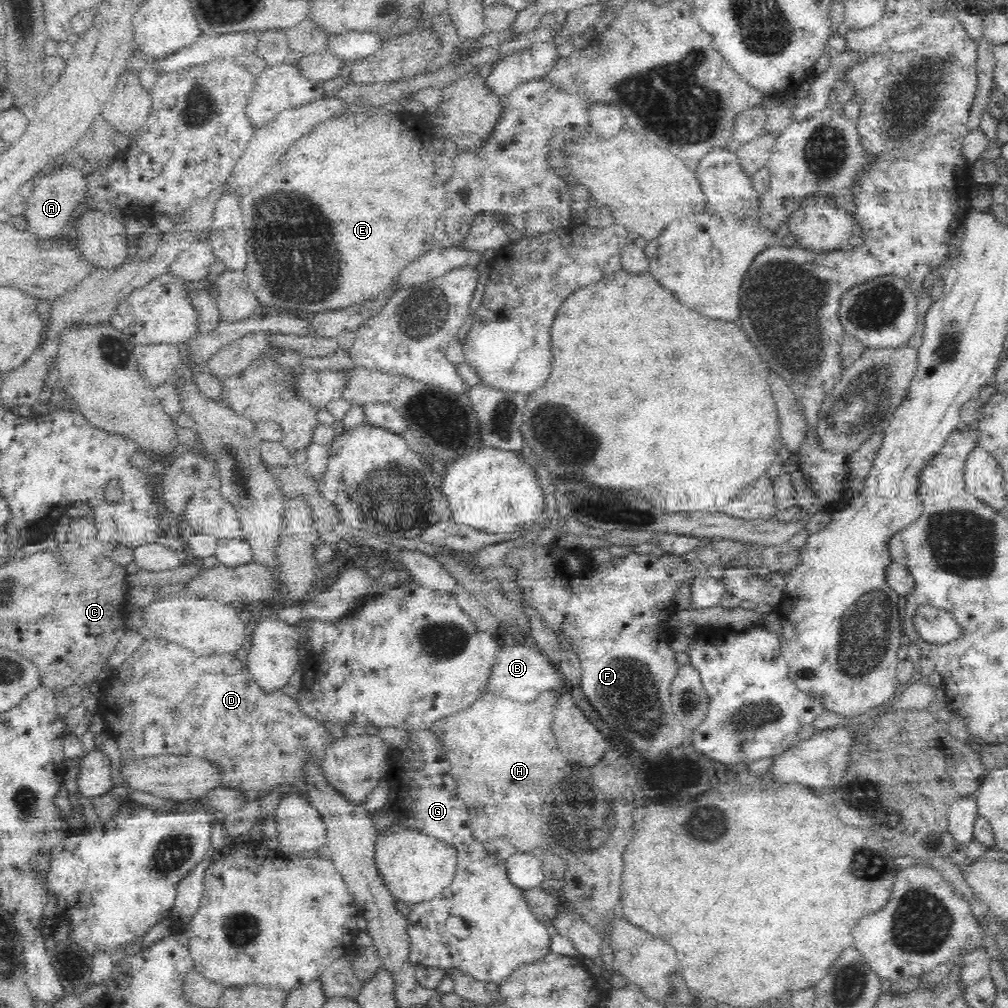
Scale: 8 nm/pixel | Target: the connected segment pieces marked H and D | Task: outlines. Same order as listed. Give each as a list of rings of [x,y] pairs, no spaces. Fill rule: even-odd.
[[[487,690],[468,710],[442,718],[430,728],[444,743],[457,794],[467,806],[475,838],[488,846],[508,842],[518,853],[542,854],[545,866],[546,857],[553,859],[551,854],[546,855],[548,838],[543,833],[540,808],[550,788],[548,772],[564,773],[572,767],[558,754],[552,734],[554,704],[559,695],[554,690],[532,702],[518,702]]]
[[[155,636],[145,640],[140,648],[125,660],[122,666],[102,678],[101,690],[97,696],[98,702],[93,712],[99,714],[102,721],[104,721],[104,734],[110,735],[114,742],[113,747],[120,752],[122,762],[128,759],[141,759],[167,754],[200,756],[200,758],[208,760],[216,770],[219,770],[219,775],[221,776],[219,782],[220,787],[234,788],[242,792],[257,791],[263,794],[280,784],[290,785],[293,792],[304,792],[303,762],[306,757],[312,755],[312,757],[316,757],[320,761],[320,764],[322,764],[326,747],[332,741],[332,735],[329,730],[310,717],[310,715],[304,713],[292,693],[284,689],[267,691],[263,687],[260,687],[248,672],[245,662],[240,661],[235,654],[212,654],[212,656],[200,656],[200,658],[198,656],[192,656],[192,654],[186,656],[186,654],[190,654],[190,652],[186,652],[184,648],[180,648],[180,646],[176,646],[172,642]]]

